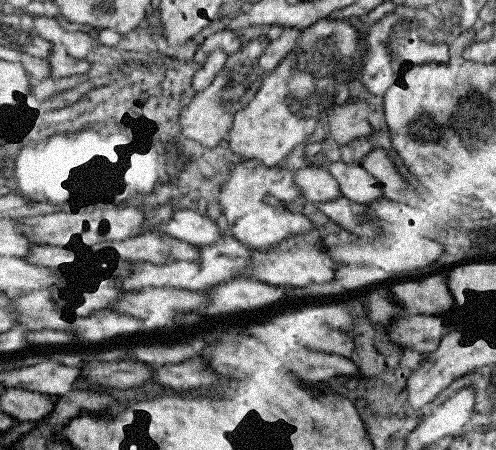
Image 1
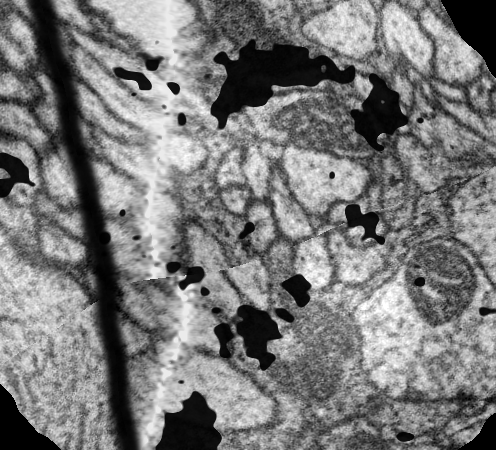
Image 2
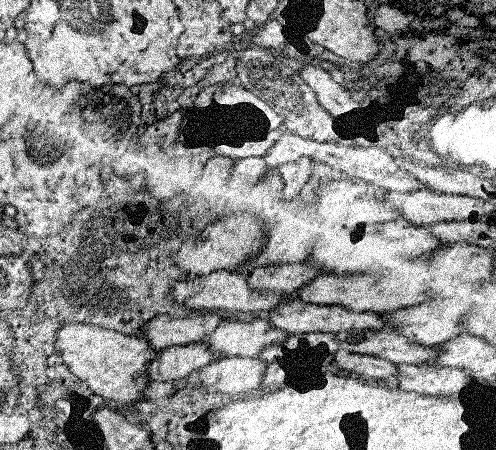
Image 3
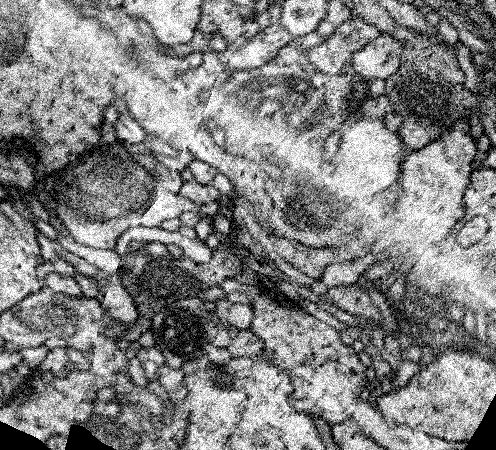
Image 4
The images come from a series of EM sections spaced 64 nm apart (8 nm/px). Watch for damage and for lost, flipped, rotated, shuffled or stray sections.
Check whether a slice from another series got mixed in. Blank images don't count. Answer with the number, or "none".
4

